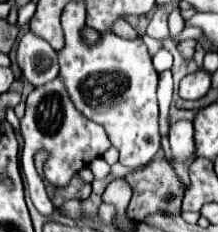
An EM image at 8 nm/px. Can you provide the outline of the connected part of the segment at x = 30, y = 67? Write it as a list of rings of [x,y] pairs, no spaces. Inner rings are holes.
[[[27,31],[17,45],[17,63],[31,85],[43,85],[59,75],[55,49],[31,31]]]

